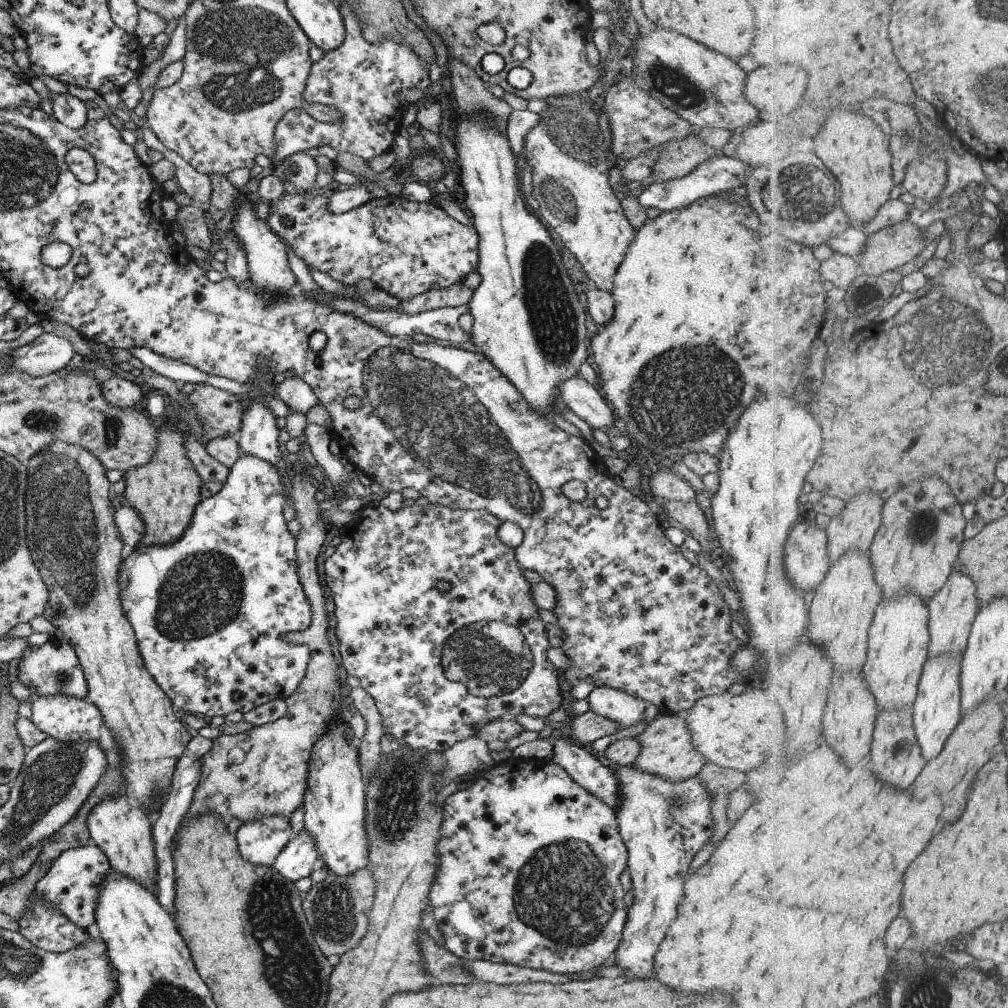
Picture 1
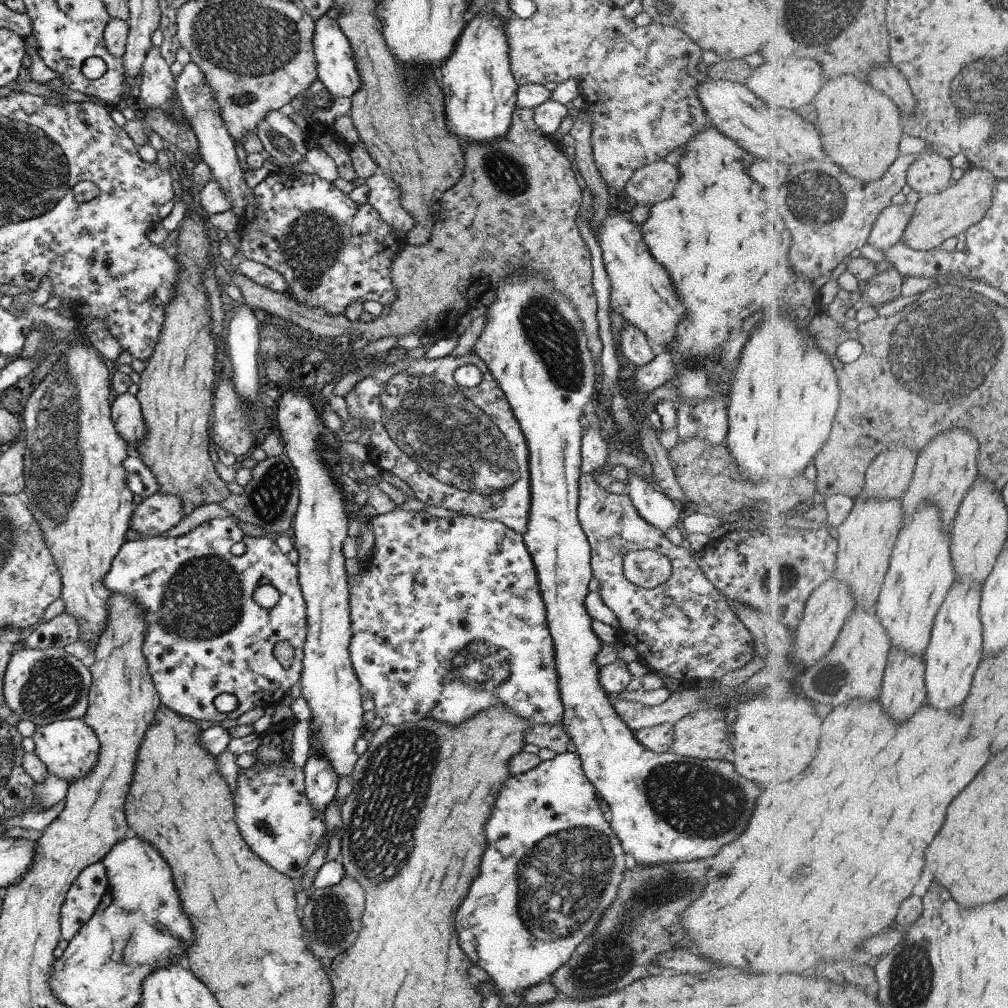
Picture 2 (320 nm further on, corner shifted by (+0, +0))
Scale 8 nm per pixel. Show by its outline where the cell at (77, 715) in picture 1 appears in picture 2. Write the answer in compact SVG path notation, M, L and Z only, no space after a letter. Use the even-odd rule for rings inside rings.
M82 719L54 721L51 724L35 726L31 739L35 744L33 753L38 760L41 760L47 773L59 776L68 784L81 776L87 776L87 772L97 762L99 747L97 738Z

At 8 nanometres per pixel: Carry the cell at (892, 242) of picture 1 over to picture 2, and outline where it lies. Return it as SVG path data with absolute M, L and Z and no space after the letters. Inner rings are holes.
M971 166L965 174L944 192L930 194L918 201L902 244L919 251L937 249L949 238L962 239L971 226L984 220L993 206L993 192L999 178L985 168Z

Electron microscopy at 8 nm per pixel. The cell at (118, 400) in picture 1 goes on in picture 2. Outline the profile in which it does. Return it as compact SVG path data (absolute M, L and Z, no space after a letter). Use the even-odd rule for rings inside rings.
M128 393L113 396L110 402L110 420L132 453L135 444L145 436L145 424L136 396Z

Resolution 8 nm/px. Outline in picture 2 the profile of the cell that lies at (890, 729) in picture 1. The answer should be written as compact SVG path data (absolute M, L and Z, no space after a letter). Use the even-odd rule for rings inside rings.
M892 646L886 667L884 684L882 685L881 700L883 700L883 705L891 712L891 716L895 720L911 718L919 710L919 706L925 702L928 694L928 688L925 684L926 669L924 656L913 656L905 648Z

